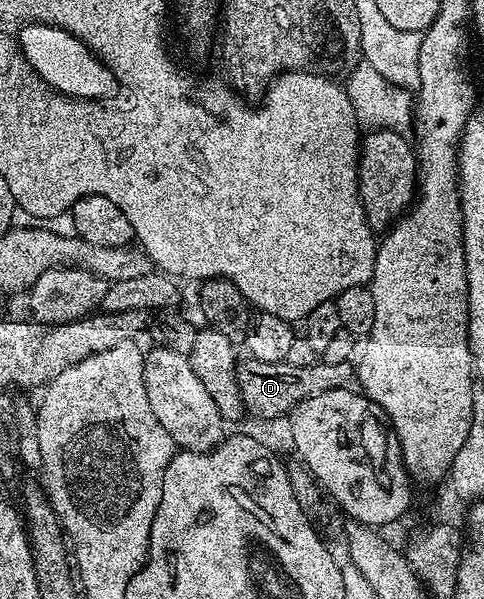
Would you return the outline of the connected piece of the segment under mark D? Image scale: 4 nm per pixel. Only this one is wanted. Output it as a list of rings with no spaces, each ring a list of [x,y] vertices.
[[[244,358],[237,363],[238,390],[242,394],[245,413],[260,420],[276,420],[287,417],[298,402],[310,398],[314,394],[322,394],[326,390],[343,388],[354,380],[354,368],[349,361],[325,364],[317,362],[310,366],[290,366],[287,362],[258,362]]]

